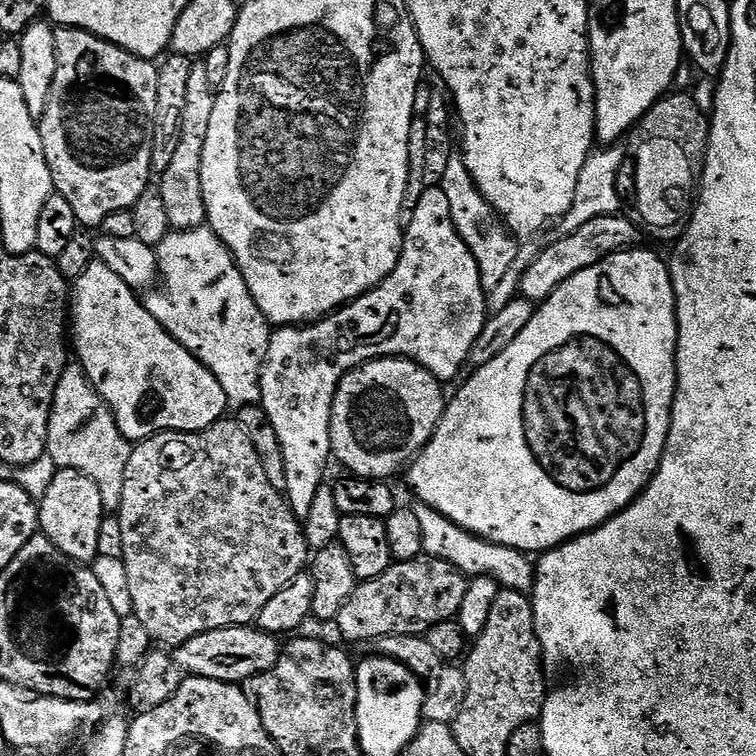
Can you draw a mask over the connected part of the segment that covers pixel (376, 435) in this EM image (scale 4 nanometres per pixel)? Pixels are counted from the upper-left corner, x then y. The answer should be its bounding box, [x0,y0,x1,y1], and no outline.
[330,358,446,481]

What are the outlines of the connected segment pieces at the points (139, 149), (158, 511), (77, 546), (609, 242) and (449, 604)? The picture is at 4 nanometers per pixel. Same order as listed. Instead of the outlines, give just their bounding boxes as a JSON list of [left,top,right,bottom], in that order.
[[39,27,159,226],[122,418,310,646],[38,469,106,566],[519,214,639,302],[334,554,469,644]]

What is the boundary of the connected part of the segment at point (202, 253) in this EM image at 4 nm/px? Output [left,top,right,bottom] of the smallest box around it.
[143,226,273,410]

